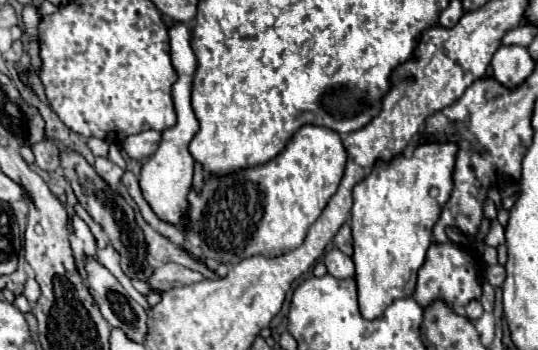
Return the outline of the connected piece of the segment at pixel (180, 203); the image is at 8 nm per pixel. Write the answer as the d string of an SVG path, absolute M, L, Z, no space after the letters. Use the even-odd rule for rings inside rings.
M173 23L169 27L169 39L171 39L171 61L173 61L173 67L177 71L177 81L171 89L175 113L177 113L177 123L161 133L161 143L157 147L157 151L141 167L139 185L141 185L143 197L147 199L147 203L155 211L155 215L161 221L179 229L181 233L187 233L187 229L191 229L191 219L187 215L187 211L189 211L187 195L191 191L193 165L195 165L187 145L195 137L195 133L199 131L199 121L197 121L193 107L191 107L191 87L193 87L195 69L197 69L197 59L195 59L195 53L191 49L191 29L185 23Z

